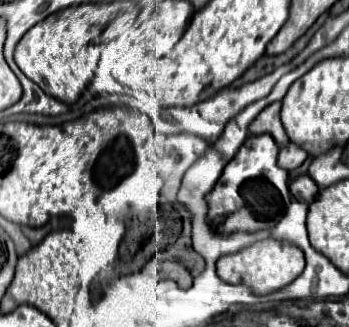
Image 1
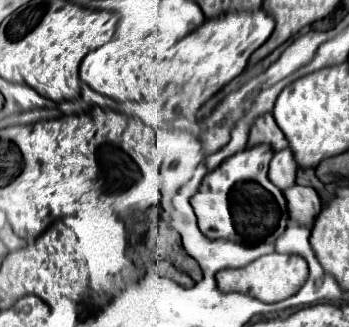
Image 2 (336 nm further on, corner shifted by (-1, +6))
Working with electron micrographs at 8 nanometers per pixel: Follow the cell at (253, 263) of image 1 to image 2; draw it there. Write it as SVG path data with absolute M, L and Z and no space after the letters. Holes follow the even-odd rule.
M278 252L260 256L258 260L250 262L244 268L220 270L216 274L218 290L248 294L248 296L258 298L262 302L280 302L280 300L286 300L288 296L292 296L294 292L298 292L302 288L302 282L306 282L306 278L308 278L308 264L306 264L304 258L290 256L290 254L278 254Z

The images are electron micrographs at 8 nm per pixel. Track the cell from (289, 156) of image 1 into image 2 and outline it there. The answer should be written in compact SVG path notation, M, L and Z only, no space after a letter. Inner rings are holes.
M284 148L284 150L274 154L274 158L270 162L268 178L270 178L270 182L274 186L278 186L280 190L286 190L286 188L290 188L296 182L296 170L298 170L298 166L294 162L292 150Z

